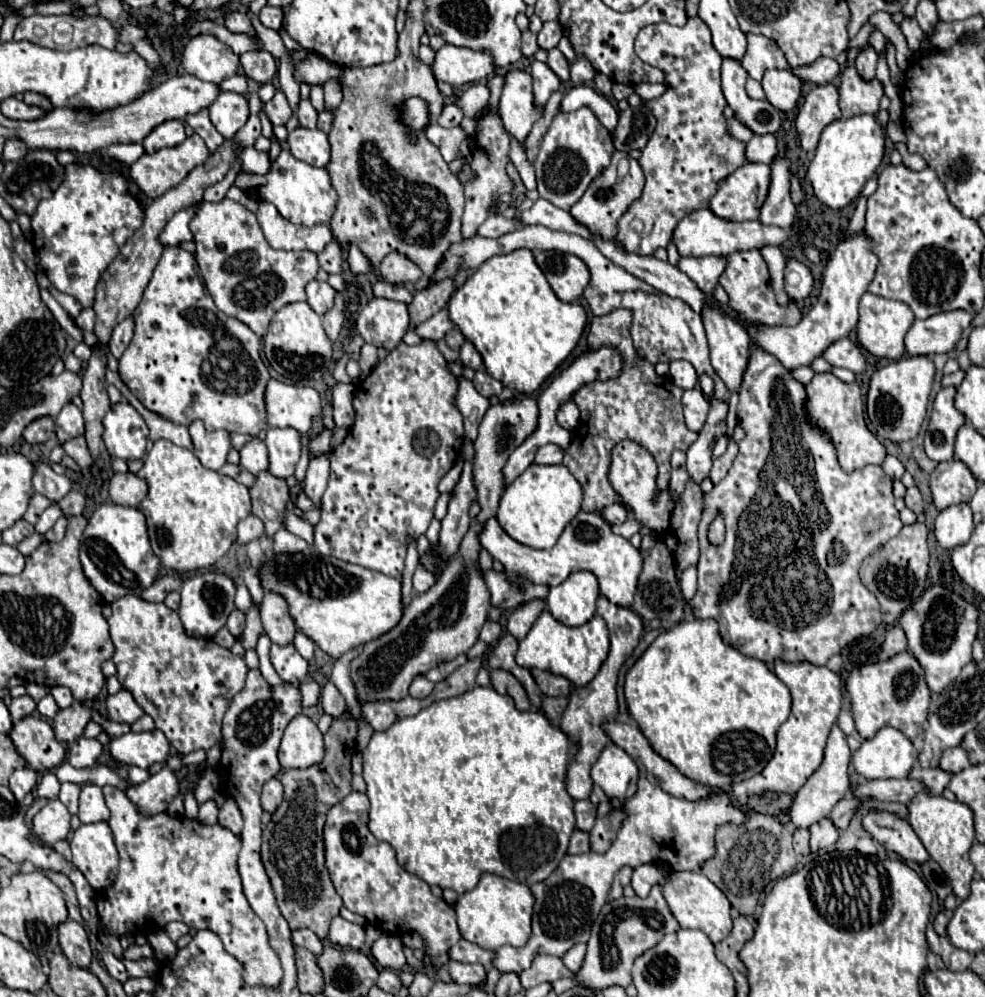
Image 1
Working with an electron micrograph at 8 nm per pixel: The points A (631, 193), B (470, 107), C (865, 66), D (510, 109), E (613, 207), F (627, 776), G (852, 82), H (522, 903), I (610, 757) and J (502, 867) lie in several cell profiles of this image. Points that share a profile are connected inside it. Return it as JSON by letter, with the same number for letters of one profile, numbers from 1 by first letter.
{"A":1,"B":2,"C":3,"D":4,"E":1,"F":5,"G":6,"H":7,"I":5,"J":8}

